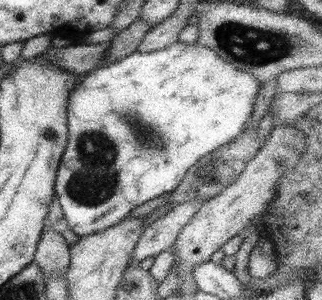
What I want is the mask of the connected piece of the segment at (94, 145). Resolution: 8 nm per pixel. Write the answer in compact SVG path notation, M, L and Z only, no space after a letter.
M176 41L174 44L170 43L168 47L152 52L142 53L136 50L109 66L92 70L80 84L75 86L70 93L70 97L68 97L67 124L69 139L56 173L55 195L57 196L58 204L61 205L70 230L81 237L105 231L130 216L130 212L136 206L140 206L161 194L166 194L166 192L172 192L184 180L186 172L196 164L197 160L200 160L202 156L206 156L209 152L214 152L220 146L228 145L228 142L236 140L236 137L247 128L252 112L254 112L254 102L256 102L256 96L258 96L260 88L262 88L260 81L252 73L241 72L238 68L216 55L214 50L200 45L200 43L188 44Z

